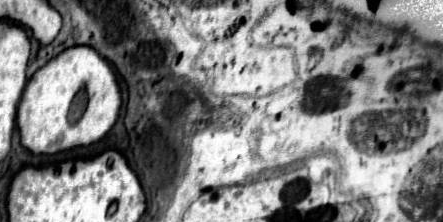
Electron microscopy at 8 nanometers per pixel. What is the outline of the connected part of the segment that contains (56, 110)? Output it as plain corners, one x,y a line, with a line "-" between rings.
91,47
65,49
43,65
23,91
17,109
21,145
33,155
55,155
101,141
119,119
121,93
107,61

